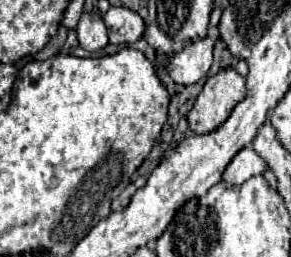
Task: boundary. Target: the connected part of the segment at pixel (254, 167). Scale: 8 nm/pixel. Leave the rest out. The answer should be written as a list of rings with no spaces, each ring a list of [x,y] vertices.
[[[245,147],[237,153],[237,159],[233,159],[227,165],[223,173],[223,181],[231,185],[243,185],[247,179],[255,175],[263,175],[265,171],[267,171],[267,163],[251,147]]]

